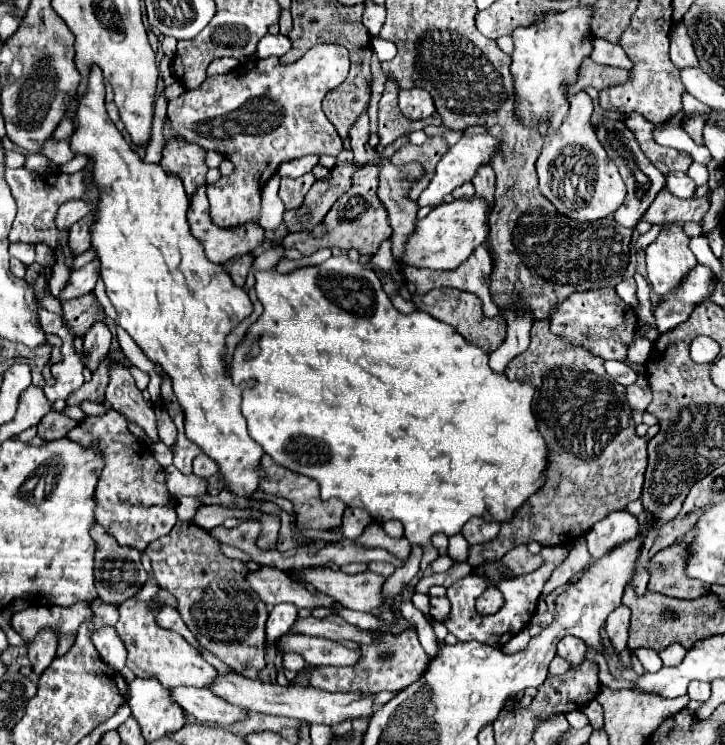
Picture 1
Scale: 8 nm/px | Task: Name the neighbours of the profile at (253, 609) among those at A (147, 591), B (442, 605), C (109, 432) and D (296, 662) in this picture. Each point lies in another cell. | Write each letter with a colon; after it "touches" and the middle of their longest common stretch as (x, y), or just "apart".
A: touches (156, 581)
B: apart
C: touches (158, 538)
D: apart

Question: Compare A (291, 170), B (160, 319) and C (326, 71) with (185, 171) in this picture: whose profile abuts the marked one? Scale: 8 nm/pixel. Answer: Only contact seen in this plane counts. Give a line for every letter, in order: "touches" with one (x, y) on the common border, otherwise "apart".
A: apart
B: touches (175, 178)
C: touches (182, 138)

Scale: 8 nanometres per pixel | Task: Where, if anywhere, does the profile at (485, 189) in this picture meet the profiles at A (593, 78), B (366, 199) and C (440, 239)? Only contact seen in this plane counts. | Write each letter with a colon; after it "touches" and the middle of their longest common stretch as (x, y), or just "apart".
A: apart
B: apart
C: touches (483, 201)

